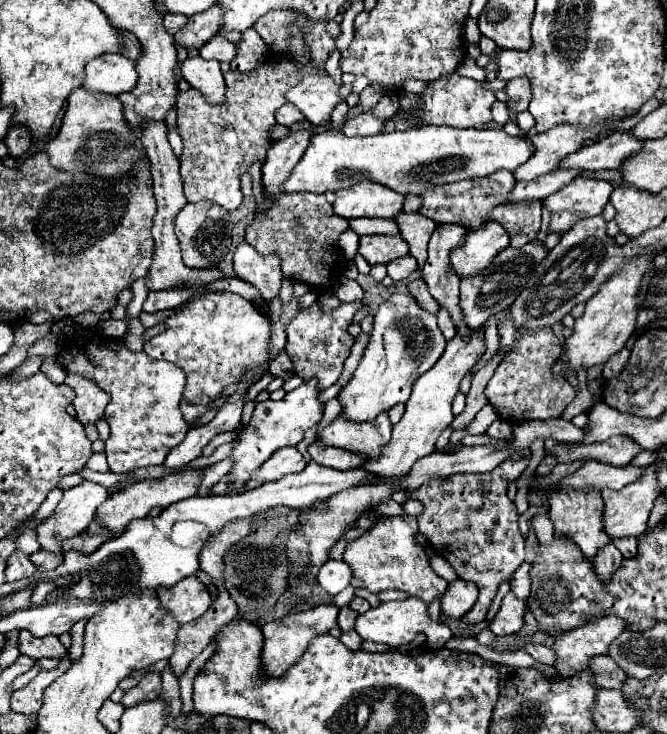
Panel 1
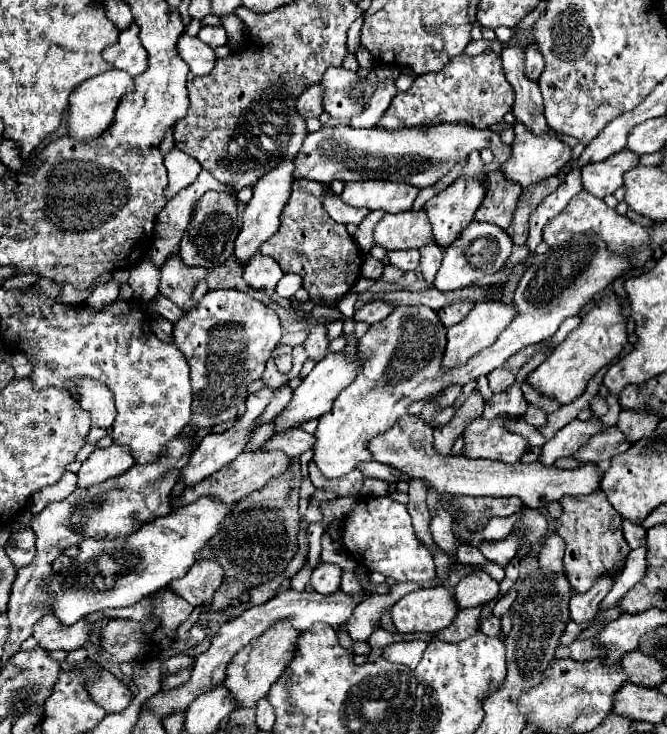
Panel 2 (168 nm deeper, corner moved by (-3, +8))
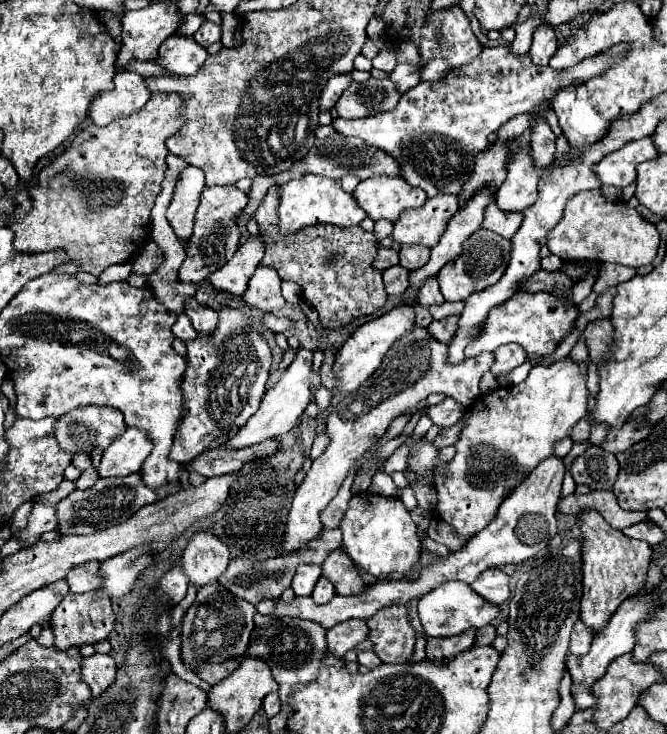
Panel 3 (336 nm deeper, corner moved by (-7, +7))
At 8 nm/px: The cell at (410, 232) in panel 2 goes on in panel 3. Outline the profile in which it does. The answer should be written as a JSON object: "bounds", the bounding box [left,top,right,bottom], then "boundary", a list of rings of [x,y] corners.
{"bounds":[394,194,458,248],"boundary":[[[438,194],[428,198],[422,208],[404,210],[394,222],[394,242],[398,244],[422,244],[428,248],[436,246],[444,226],[458,210],[458,196]]]}

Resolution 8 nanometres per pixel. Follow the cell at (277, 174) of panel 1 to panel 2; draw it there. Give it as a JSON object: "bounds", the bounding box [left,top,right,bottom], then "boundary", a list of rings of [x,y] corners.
{"bounds":[234,159,294,263],"boundary":[[[284,159],[278,167],[274,167],[272,171],[268,171],[264,177],[258,179],[258,183],[252,187],[254,189],[254,197],[246,203],[244,211],[242,211],[242,229],[240,229],[240,235],[236,237],[236,243],[234,243],[234,253],[238,257],[240,263],[248,261],[258,249],[260,245],[272,237],[280,225],[280,215],[282,215],[282,209],[284,205],[288,203],[288,197],[292,193],[292,183],[294,183],[294,159]]]}

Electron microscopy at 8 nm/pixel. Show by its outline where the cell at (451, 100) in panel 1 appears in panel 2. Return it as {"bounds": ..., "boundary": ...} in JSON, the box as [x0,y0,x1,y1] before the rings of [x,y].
{"bounds":[380,53,514,129],"boundary":[[[482,53],[476,57],[458,55],[452,57],[441,71],[418,75],[406,93],[398,93],[392,99],[386,115],[380,119],[382,129],[402,129],[414,125],[456,123],[468,121],[480,129],[502,121],[504,113],[512,109],[514,89],[504,77],[502,61],[498,55]]]}

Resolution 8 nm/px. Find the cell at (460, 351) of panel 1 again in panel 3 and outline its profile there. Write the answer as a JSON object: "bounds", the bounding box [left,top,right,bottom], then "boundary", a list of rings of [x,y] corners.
{"bounds":[466,292,578,358],"boundary":[[[518,292],[514,294],[504,306],[496,306],[496,310],[492,310],[492,314],[488,316],[488,322],[480,334],[480,338],[476,342],[472,342],[472,346],[468,346],[466,356],[480,356],[482,352],[492,352],[502,344],[508,342],[516,342],[520,344],[528,358],[532,356],[548,356],[552,354],[558,344],[564,340],[564,336],[574,328],[574,322],[578,318],[578,306],[570,306],[564,304],[562,300],[552,298],[552,294],[548,292]]]}

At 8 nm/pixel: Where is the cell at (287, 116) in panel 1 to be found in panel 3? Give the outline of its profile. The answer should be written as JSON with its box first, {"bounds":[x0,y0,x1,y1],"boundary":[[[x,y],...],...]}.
{"bounds":[320,74,352,110],"boundary":[[[334,74],[332,78],[328,78],[322,96],[320,96],[320,108],[324,110],[332,110],[332,106],[338,102],[340,94],[348,88],[348,84],[352,82],[352,74]]]}

